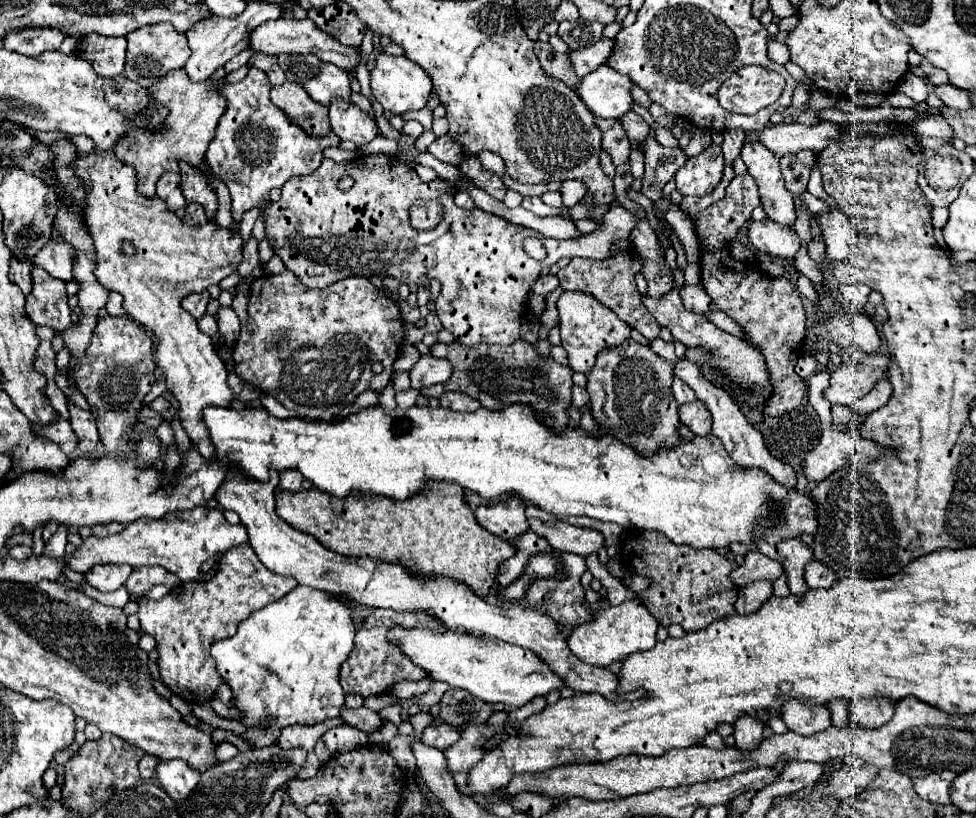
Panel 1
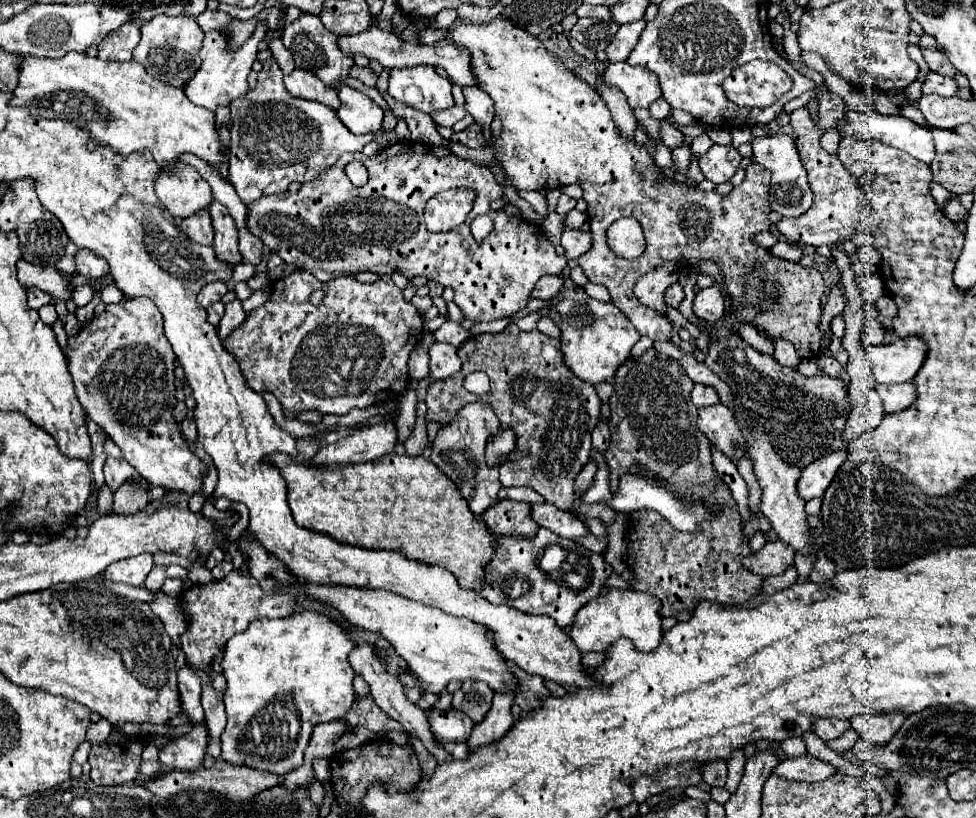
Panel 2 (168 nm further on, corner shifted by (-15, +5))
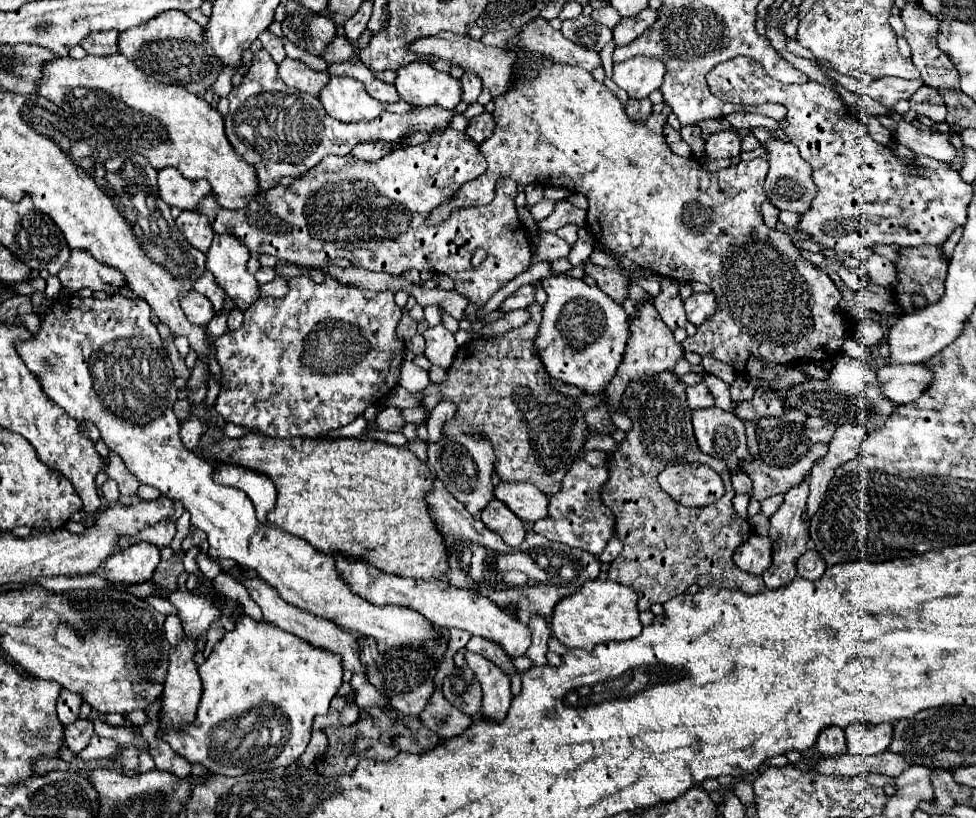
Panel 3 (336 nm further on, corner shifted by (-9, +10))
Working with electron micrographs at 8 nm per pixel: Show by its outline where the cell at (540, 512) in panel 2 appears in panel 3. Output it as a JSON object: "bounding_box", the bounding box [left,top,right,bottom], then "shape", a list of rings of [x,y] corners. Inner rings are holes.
{"bounding_box":[494,482,548,524],"shape":[[[500,482],[494,486],[494,496],[526,524],[546,518],[548,498],[540,490],[534,490],[530,482]]]}

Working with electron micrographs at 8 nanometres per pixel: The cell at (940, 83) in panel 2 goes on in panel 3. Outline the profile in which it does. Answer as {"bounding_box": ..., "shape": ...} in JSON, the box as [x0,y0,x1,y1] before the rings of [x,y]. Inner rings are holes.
{"bounding_box":[866,78,922,108],"shape":[[[878,78],[874,80],[866,94],[874,100],[878,100],[880,104],[884,104],[886,108],[892,108],[896,102],[900,100],[908,100],[914,90],[918,90],[922,84],[922,80],[900,80],[900,78]]]}

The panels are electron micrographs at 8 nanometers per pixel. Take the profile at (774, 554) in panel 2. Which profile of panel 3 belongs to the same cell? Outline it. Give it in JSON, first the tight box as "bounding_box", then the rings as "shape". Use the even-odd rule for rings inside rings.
{"bounding_box":[734,534,772,574],"shape":[[[752,534],[748,542],[744,542],[736,552],[734,552],[734,562],[738,568],[750,574],[762,574],[768,570],[772,562],[772,542],[768,536]]]}

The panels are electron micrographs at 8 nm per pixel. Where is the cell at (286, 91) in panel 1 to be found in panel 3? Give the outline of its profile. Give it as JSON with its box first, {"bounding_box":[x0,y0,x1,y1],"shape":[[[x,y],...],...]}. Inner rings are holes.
{"bounding_box":[278,58,330,98],"shape":[[[284,58],[284,62],[278,64],[278,72],[280,72],[280,78],[288,86],[308,92],[316,98],[318,98],[322,86],[326,86],[326,82],[330,78],[326,72],[316,72],[316,70],[308,68],[302,60],[292,60],[292,58]]]}

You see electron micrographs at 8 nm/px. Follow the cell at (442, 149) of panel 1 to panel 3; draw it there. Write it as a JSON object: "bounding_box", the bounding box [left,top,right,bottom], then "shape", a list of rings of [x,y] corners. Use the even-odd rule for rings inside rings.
{"bounding_box":[466,114,496,144],"shape":[[[482,114],[482,116],[476,116],[470,120],[470,126],[466,130],[466,134],[476,142],[480,144],[482,140],[490,138],[494,134],[494,126],[496,126],[496,120],[494,120],[494,114]]]}

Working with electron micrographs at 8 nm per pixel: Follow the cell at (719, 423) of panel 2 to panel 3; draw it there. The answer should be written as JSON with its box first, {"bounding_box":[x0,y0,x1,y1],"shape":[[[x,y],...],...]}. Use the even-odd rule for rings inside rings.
{"bounding_box":[692,406,750,468],"shape":[[[716,406],[692,412],[694,436],[698,448],[718,460],[724,460],[728,468],[736,468],[740,460],[750,458],[746,446],[744,424],[730,412]]]}

